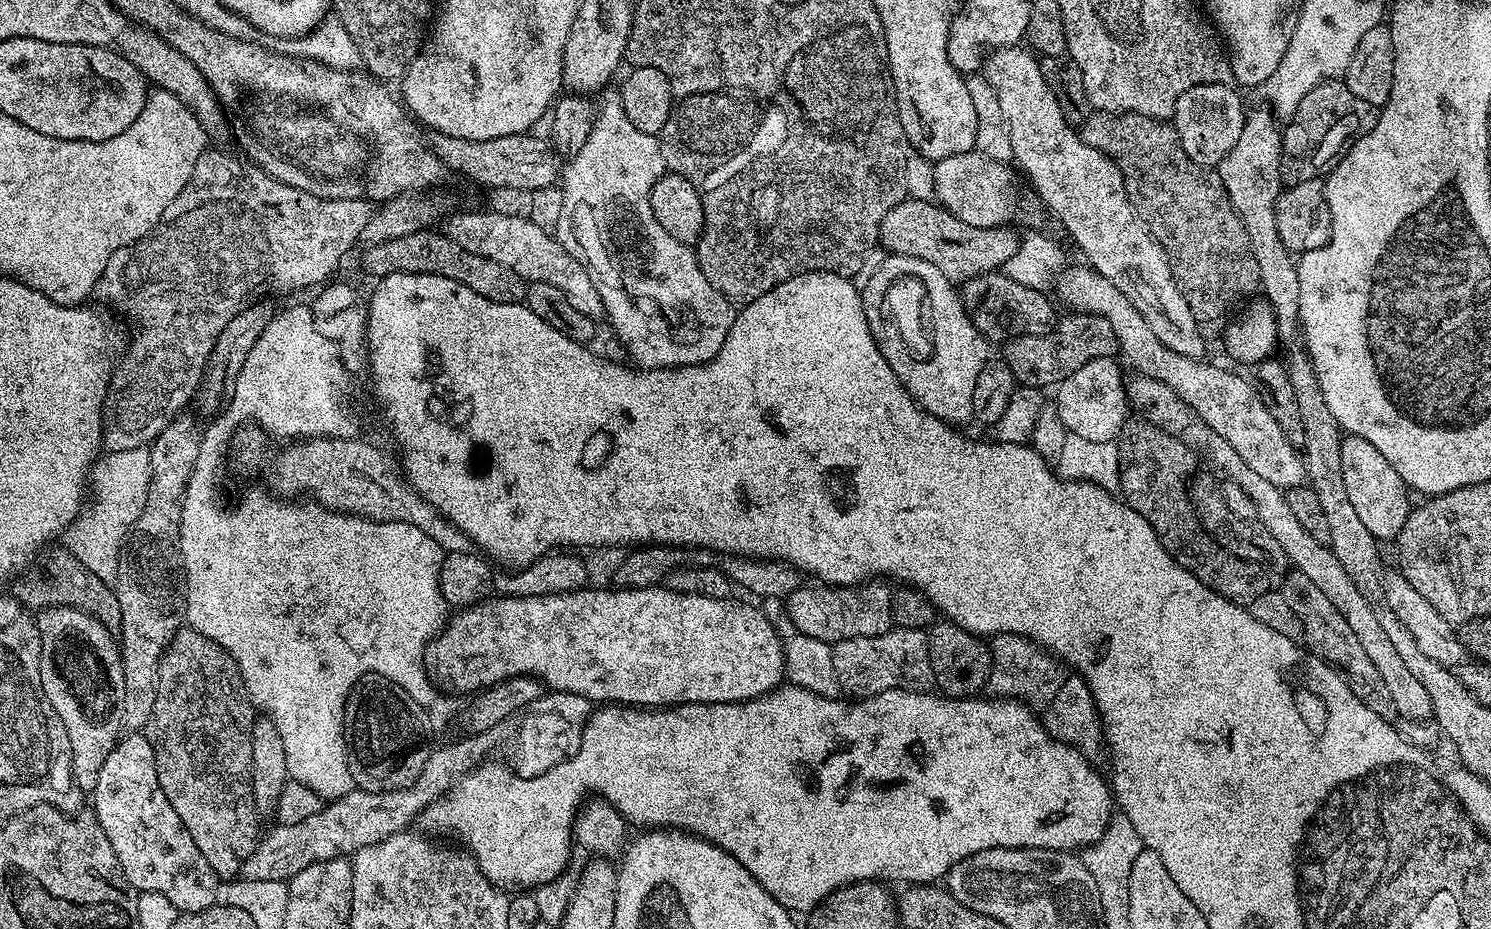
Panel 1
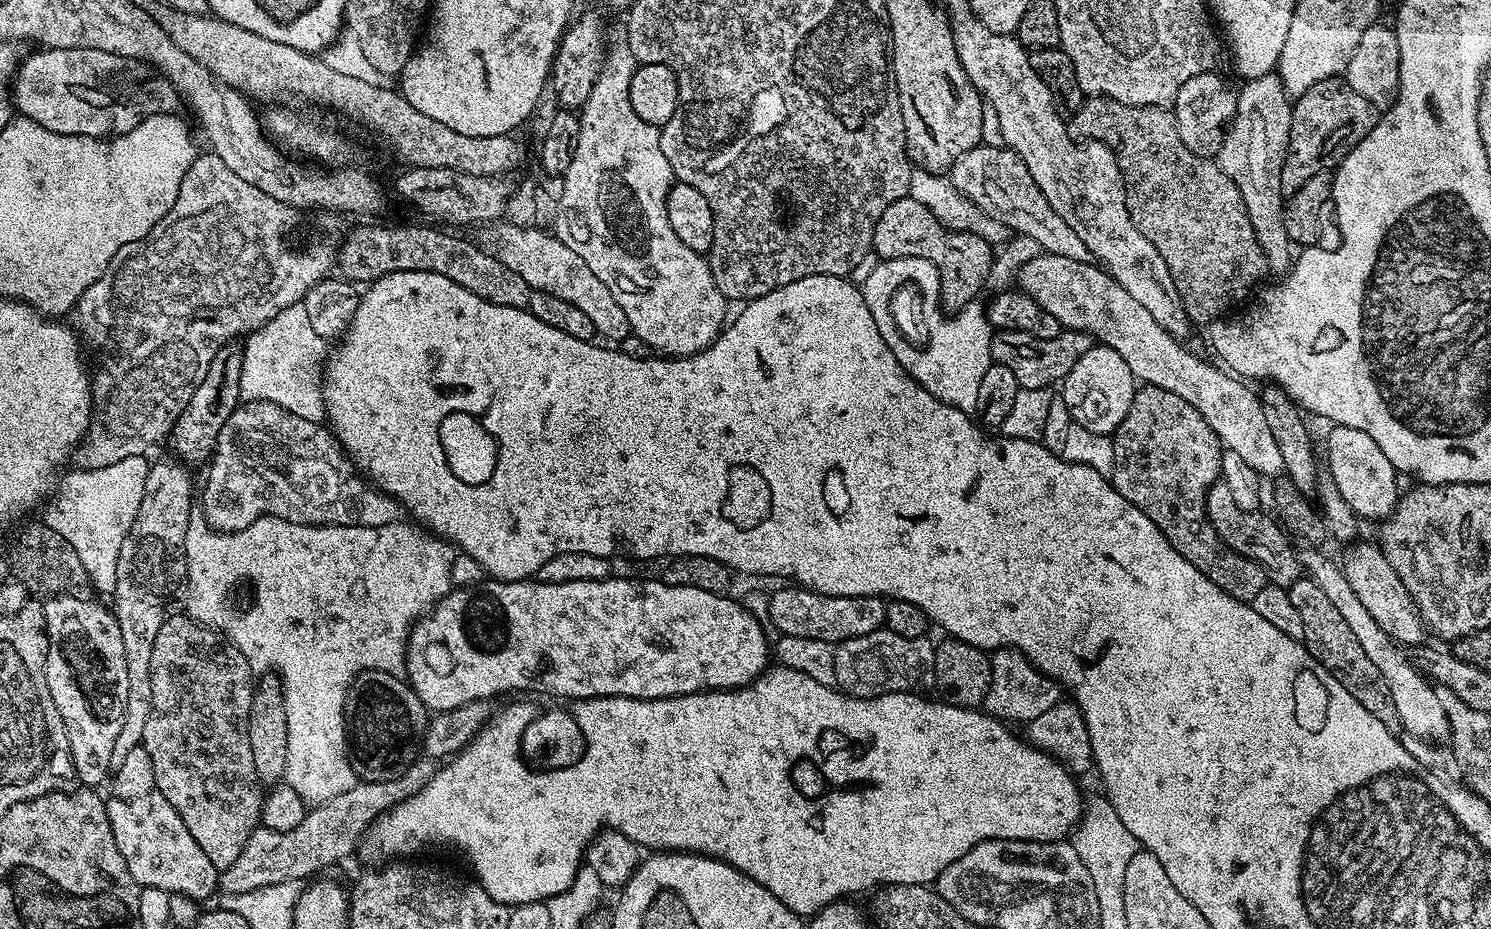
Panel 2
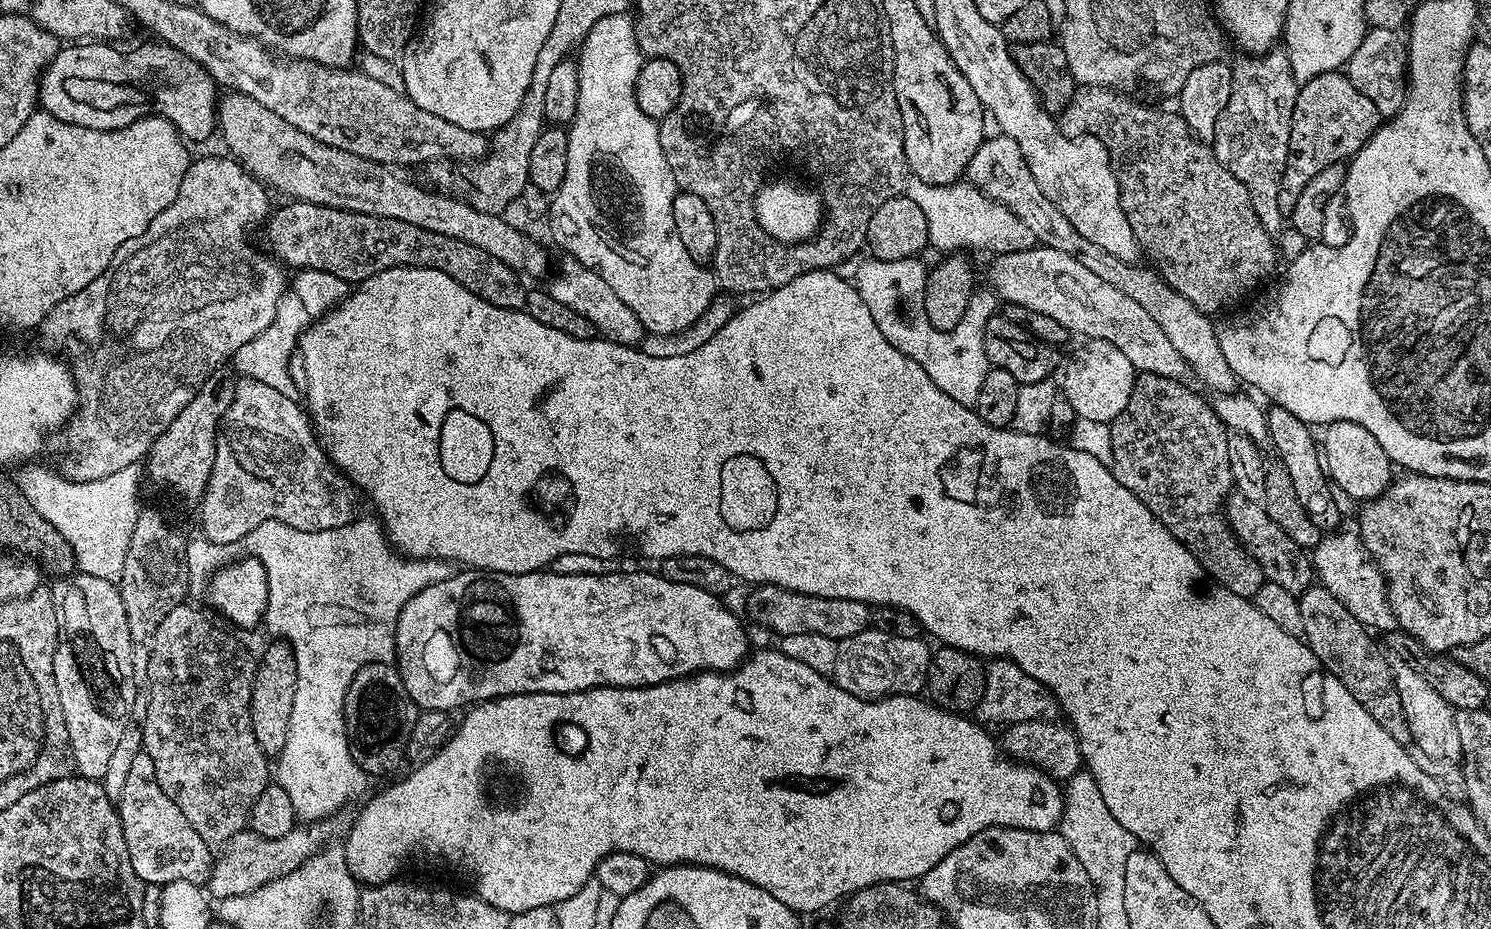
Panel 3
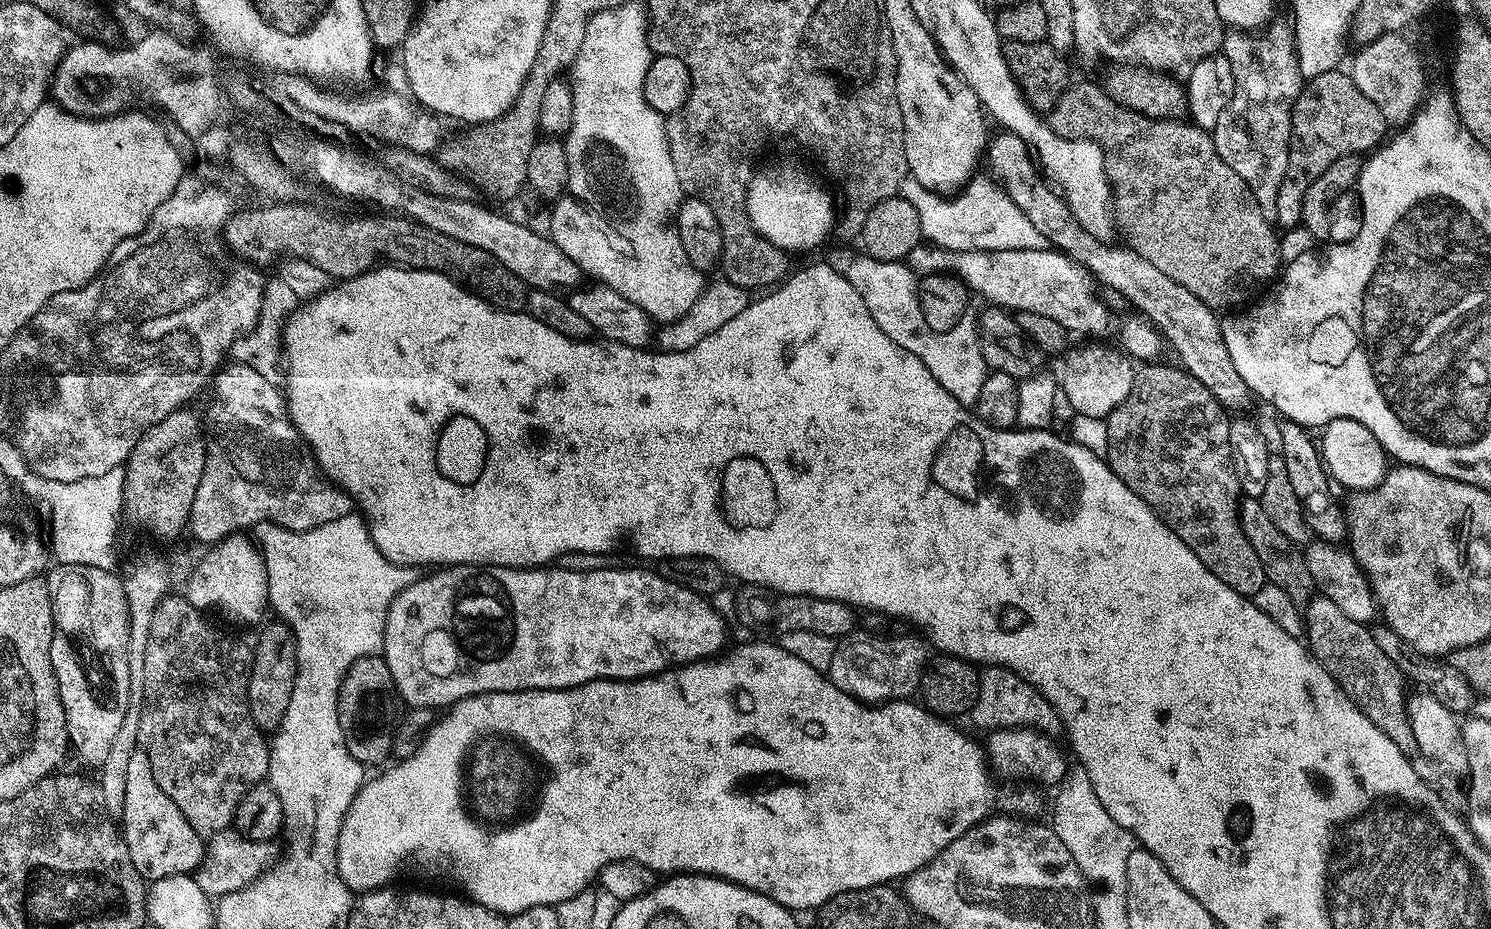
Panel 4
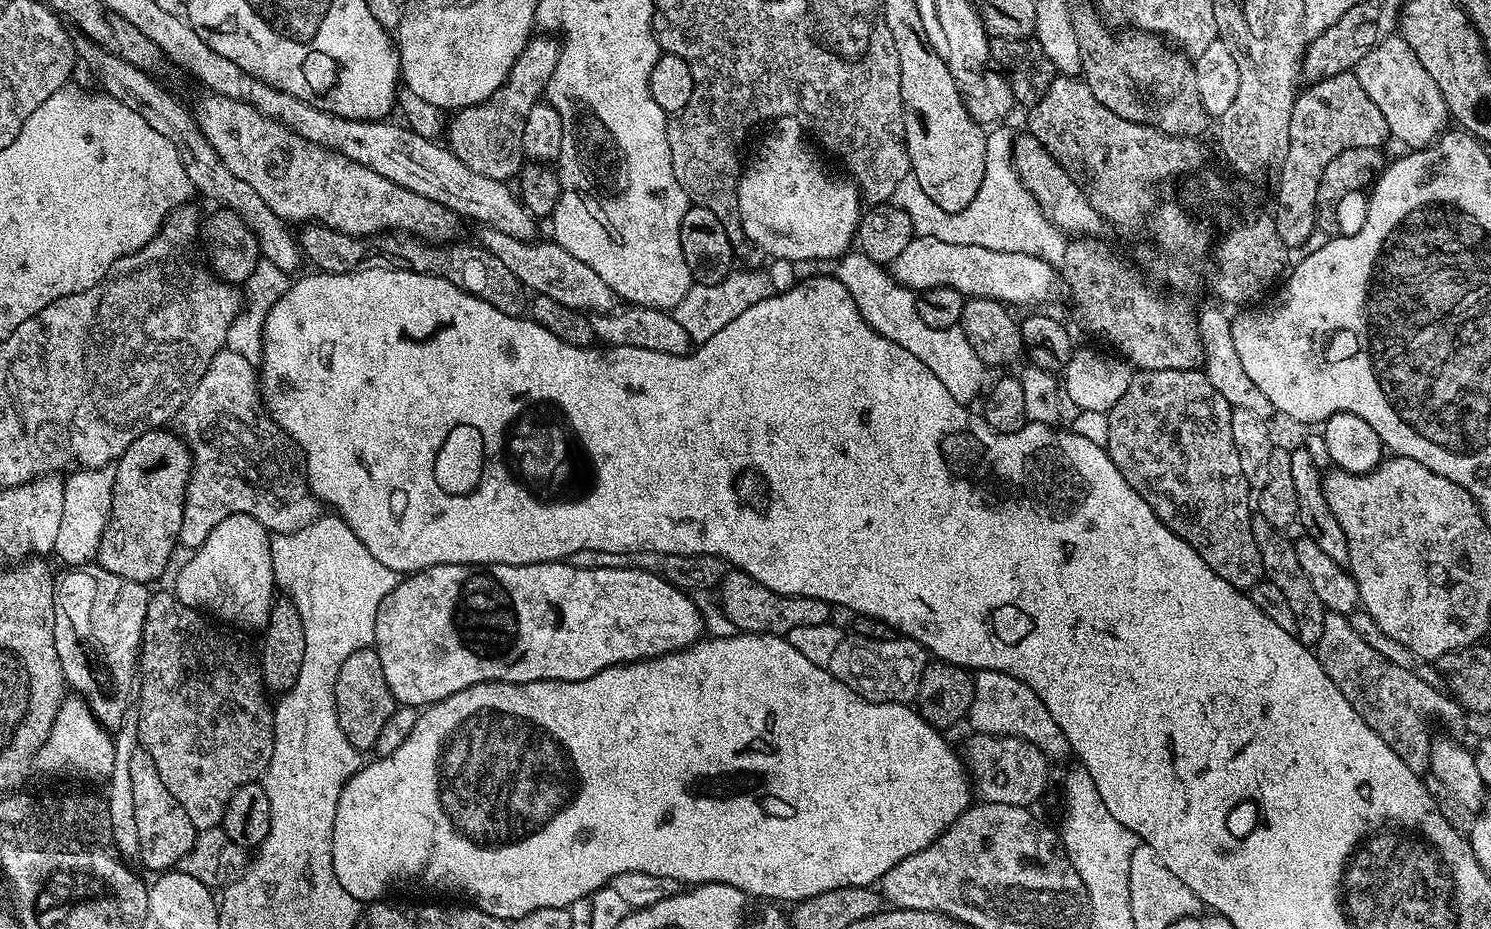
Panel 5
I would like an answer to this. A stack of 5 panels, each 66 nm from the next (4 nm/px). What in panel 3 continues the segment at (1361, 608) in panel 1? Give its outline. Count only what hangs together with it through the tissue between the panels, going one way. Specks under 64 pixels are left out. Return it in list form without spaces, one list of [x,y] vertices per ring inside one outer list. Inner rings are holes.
[[[1396,658],[1391,661],[1390,667],[1398,698],[1402,698],[1402,714],[1406,714],[1415,751],[1421,757],[1429,756],[1432,760],[1459,761],[1462,757],[1462,738],[1458,738],[1456,709],[1452,708],[1450,702],[1446,702],[1446,698],[1442,698],[1437,690],[1434,690],[1421,675],[1416,674],[1406,662]]]

